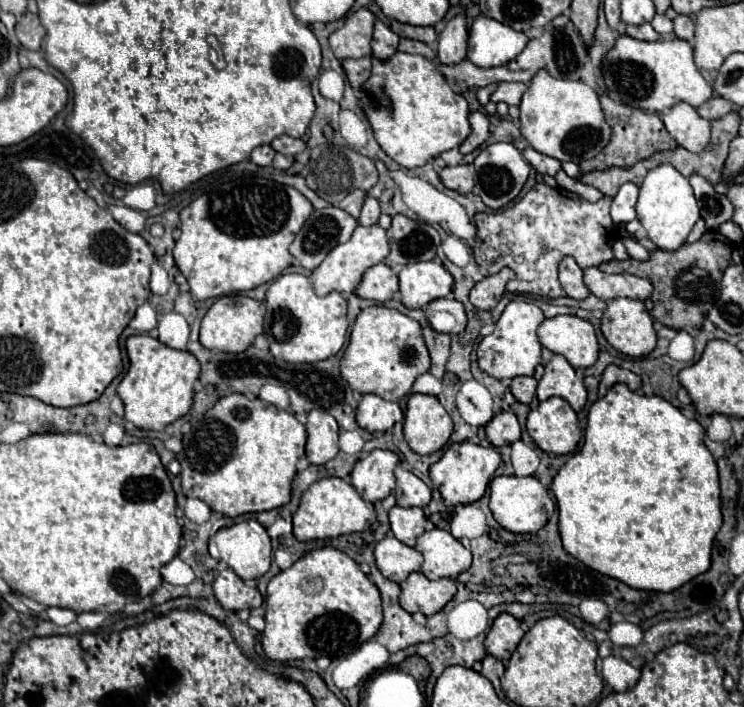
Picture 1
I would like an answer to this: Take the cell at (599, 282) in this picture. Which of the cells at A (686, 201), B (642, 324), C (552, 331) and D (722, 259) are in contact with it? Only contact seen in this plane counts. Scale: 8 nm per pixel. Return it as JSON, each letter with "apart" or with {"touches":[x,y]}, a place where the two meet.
{"A":"apart","B":{"touches":[627,298]},"C":"apart","D":{"touches":[631,274]}}

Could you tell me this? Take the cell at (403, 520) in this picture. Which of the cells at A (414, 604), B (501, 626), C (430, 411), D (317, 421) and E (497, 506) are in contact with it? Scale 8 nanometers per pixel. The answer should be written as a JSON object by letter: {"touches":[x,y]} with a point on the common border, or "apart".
{"A":"apart","B":"apart","C":"apart","D":"apart","E":"apart"}

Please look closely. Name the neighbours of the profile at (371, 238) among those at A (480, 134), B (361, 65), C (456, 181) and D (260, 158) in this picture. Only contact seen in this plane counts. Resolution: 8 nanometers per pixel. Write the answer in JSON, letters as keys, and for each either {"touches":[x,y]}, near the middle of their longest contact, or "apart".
{"A":"apart","B":"apart","C":"apart","D":"apart"}

